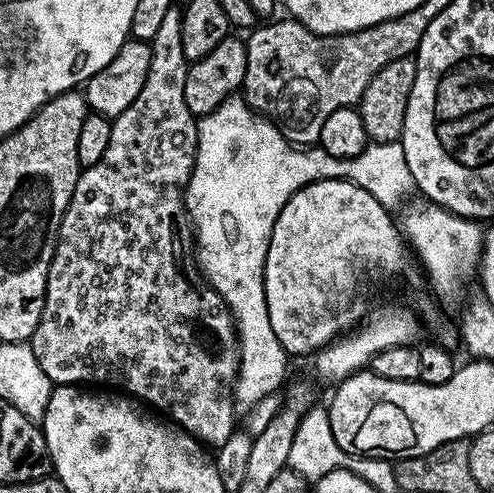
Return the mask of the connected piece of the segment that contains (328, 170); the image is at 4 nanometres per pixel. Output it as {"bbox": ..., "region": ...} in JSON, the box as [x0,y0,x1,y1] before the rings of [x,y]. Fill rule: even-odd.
{"bbox":[184,96,415,412],"region":[[[242,96],[224,100],[220,108],[201,115],[197,124],[198,147],[194,157],[194,170],[184,191],[184,209],[189,221],[194,221],[194,238],[198,241],[198,266],[202,269],[201,277],[222,297],[234,318],[238,332],[238,376],[234,379],[234,400],[239,411],[248,412],[260,400],[271,397],[275,393],[274,389],[287,381],[288,355],[280,340],[276,340],[276,332],[272,332],[272,324],[268,320],[264,280],[272,228],[284,204],[288,204],[290,197],[308,184],[345,178],[346,181],[364,188],[364,192],[372,192],[372,196],[376,196],[376,200],[380,200],[382,206],[395,208],[394,206],[398,205],[401,207],[411,197],[410,190],[412,194],[415,184],[412,172],[408,172],[408,160],[404,157],[401,141],[367,144],[364,152],[360,152],[360,156],[355,158],[328,156],[328,152],[321,148],[299,148],[278,131],[271,119],[255,114],[254,109]]]}

